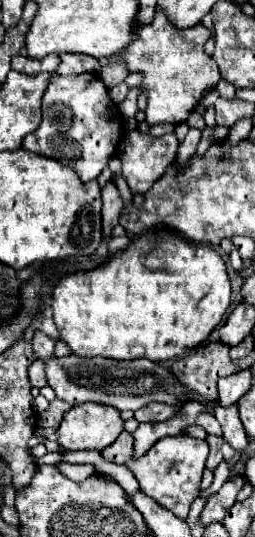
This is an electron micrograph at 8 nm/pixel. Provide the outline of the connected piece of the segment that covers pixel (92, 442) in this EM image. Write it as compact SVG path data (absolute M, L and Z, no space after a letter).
M78 404L68 410L58 428L58 444L64 450L104 450L124 430L124 420L114 406L104 404Z

